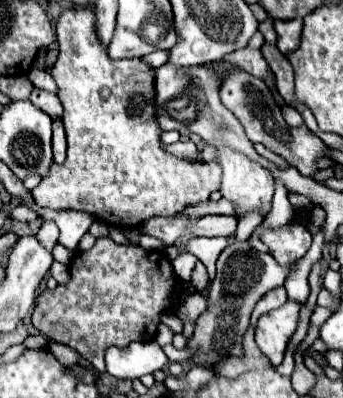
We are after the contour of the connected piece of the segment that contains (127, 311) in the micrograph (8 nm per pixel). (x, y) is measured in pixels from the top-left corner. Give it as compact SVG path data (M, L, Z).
M109 236L97 238L91 250L77 252L73 256L69 270L71 270L69 284L57 286L55 290L45 290L39 296L31 322L39 332L49 336L51 340L77 350L95 368L95 374L101 376L105 372L103 356L107 348L111 346L125 348L131 342L139 342L139 340L147 342L157 334L159 318L167 310L165 306L167 296L171 296L177 288L175 272L163 252L147 252L141 246L115 244Z

